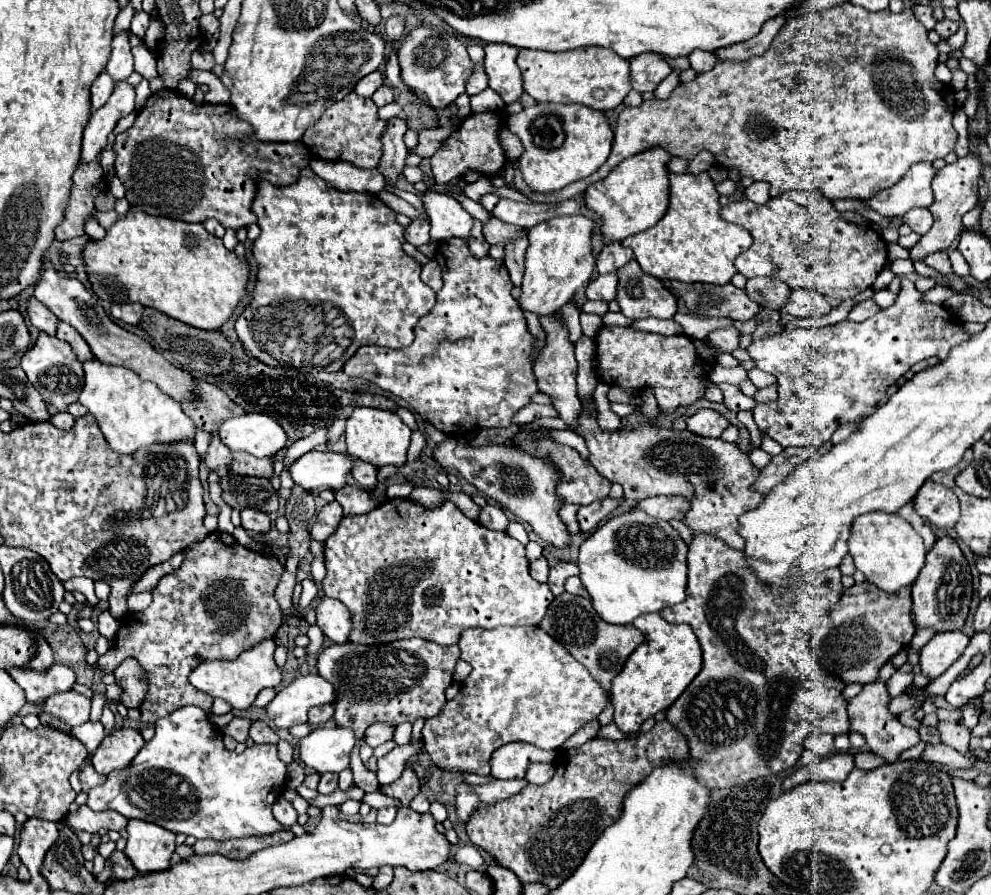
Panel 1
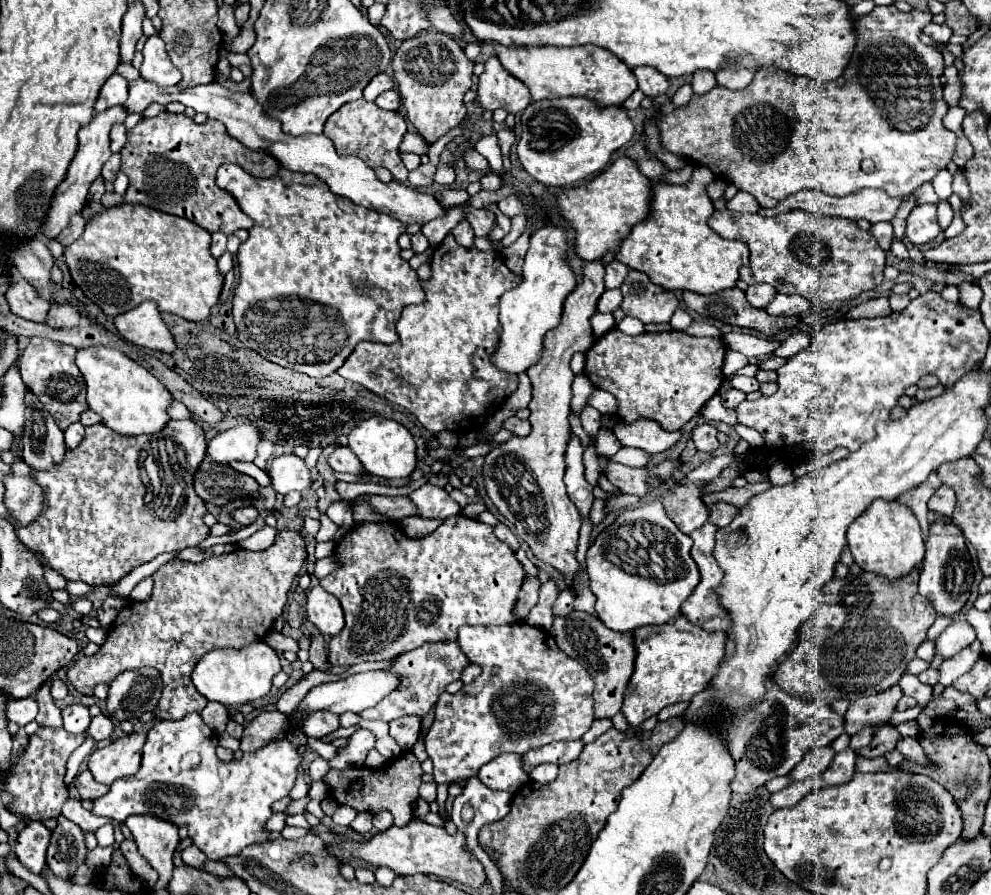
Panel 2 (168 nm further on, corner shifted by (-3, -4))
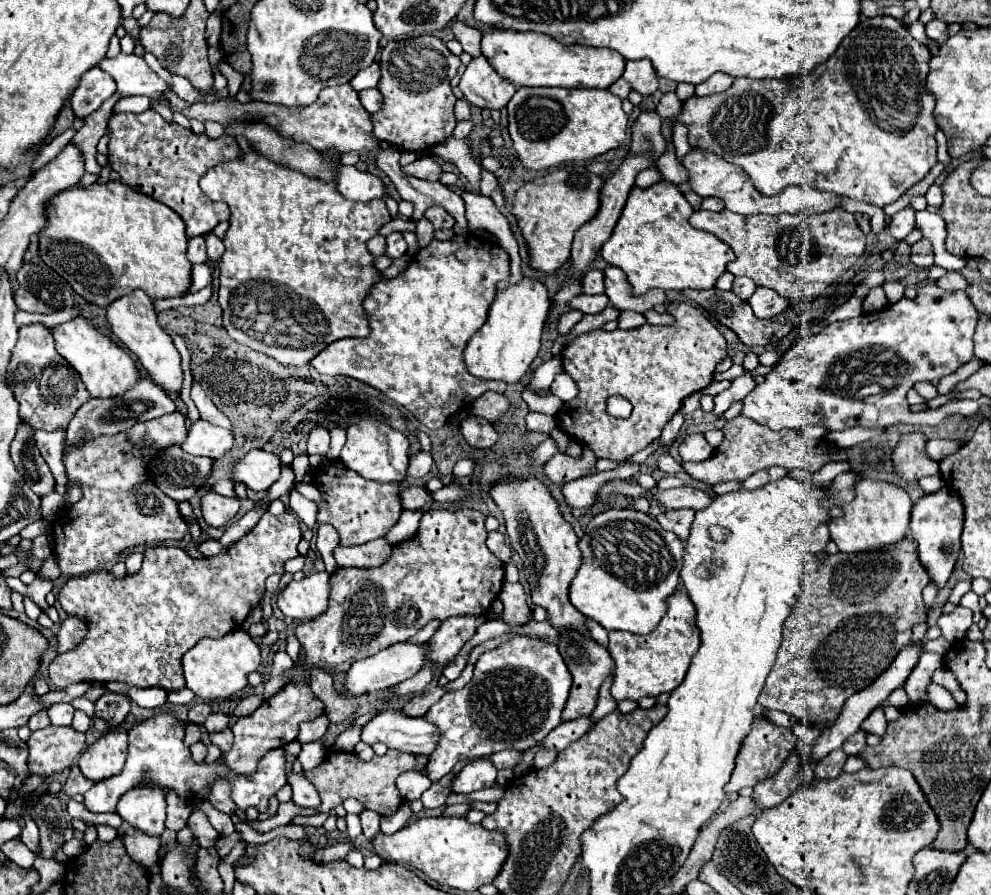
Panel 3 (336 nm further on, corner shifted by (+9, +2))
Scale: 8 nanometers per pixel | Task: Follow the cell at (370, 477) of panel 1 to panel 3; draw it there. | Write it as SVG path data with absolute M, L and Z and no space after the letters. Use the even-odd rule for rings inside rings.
M315 428L307 438L307 452L325 456L329 452L329 430L327 428Z

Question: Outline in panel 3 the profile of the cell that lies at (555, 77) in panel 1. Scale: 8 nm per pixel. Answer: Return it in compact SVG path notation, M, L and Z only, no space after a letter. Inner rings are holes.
M495 28L481 38L481 52L495 72L517 88L521 86L563 86L563 88L609 88L625 72L625 60L615 50L591 46L565 46L551 36L533 32L503 32Z

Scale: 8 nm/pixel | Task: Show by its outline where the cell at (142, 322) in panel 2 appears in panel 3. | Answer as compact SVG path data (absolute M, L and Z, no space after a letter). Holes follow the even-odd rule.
M135 290L119 300L115 300L107 308L107 322L111 326L111 332L141 360L143 368L149 372L149 376L155 380L165 390L179 392L181 382L183 382L183 370L181 370L181 356L171 340L171 336L159 326L157 322L157 312L153 306L153 300L141 292Z

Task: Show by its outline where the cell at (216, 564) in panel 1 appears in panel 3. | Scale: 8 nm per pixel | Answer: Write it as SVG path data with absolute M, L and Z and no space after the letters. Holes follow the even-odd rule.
M291 512L281 516L263 514L257 526L235 542L227 552L211 558L193 558L185 550L175 546L153 546L143 554L143 566L133 576L113 578L107 570L99 570L87 576L71 578L59 592L59 604L71 616L81 616L89 622L89 632L83 642L65 654L59 654L51 666L49 676L57 688L67 688L81 682L125 682L137 688L161 688L175 692L185 688L181 658L201 638L223 638L225 634L239 630L249 612L259 604L265 592L265 580L271 574L285 574L285 562L295 558L297 544L301 540L299 520Z

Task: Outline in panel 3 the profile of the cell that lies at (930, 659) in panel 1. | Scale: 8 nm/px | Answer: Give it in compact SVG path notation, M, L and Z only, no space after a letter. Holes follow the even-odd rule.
M957 606L955 612L951 614L941 614L939 620L937 620L937 626L941 630L941 636L947 640L947 642L959 642L963 640L967 628L971 626L973 622L973 612L969 608L963 608L963 606Z

